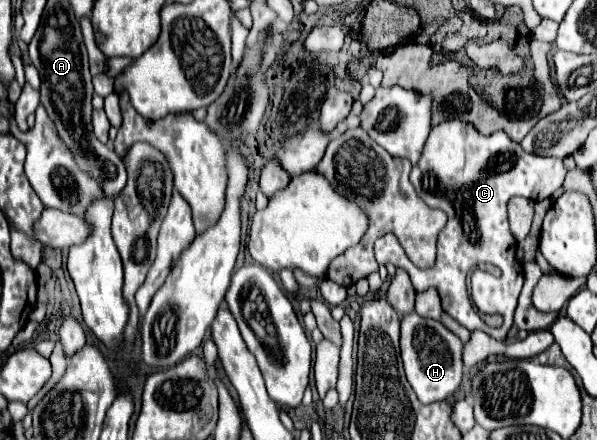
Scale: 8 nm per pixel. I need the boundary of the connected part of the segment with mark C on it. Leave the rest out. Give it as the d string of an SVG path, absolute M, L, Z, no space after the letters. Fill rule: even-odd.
M448 119L430 131L424 153L410 173L410 181L418 197L430 207L444 209L444 213L448 211L448 223L444 233L440 233L436 265L432 269L414 267L396 235L384 235L376 241L376 261L382 265L390 261L394 267L404 267L416 291L438 287L442 309L468 331L480 329L490 337L506 337L512 327L514 305L508 307L504 323L499 313L480 313L470 295L471 276L476 271L494 277L502 276L502 281L510 281L512 291L518 291L520 295L524 271L516 257L516 239L508 227L508 201L512 197L526 197L532 201L548 199L558 187L562 187L564 177L566 167L562 159L526 153L504 131L480 135L472 123Z

